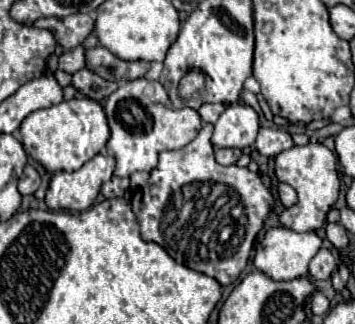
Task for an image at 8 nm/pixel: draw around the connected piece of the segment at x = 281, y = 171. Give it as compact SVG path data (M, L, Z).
M321 143L291 147L275 157L275 175L279 181L289 183L297 191L297 205L281 213L281 225L293 231L315 231L325 223L325 215L339 197L339 175L333 153Z

